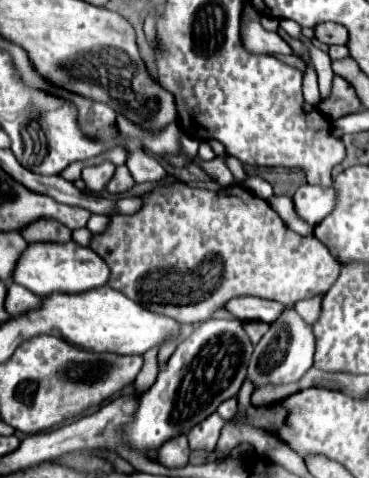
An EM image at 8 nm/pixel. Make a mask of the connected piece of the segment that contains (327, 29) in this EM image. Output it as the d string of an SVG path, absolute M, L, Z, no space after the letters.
M322 22L318 26L314 26L314 38L324 42L324 44L346 44L348 40L348 30L340 24L334 24L334 22Z

